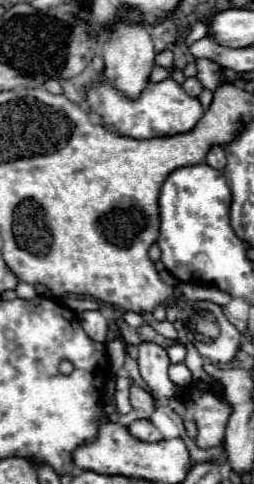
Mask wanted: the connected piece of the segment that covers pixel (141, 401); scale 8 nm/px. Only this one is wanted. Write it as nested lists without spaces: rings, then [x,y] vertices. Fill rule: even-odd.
[[[140,386],[130,388],[130,402],[132,402],[132,408],[138,412],[138,418],[150,418],[156,410],[152,394]]]

